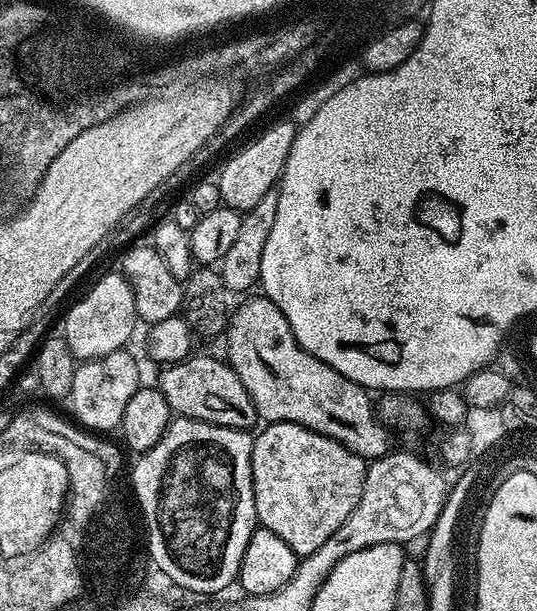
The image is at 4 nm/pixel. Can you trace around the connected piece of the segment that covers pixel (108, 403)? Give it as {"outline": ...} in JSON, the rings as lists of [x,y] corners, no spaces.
{"outline":[[[126,349],[113,351],[104,357],[79,362],[72,377],[68,404],[70,403],[71,409],[74,410],[73,418],[86,431],[117,432],[121,428],[128,401],[132,401],[132,393],[136,393],[143,382],[142,375],[138,372],[138,363],[128,352]]]}

